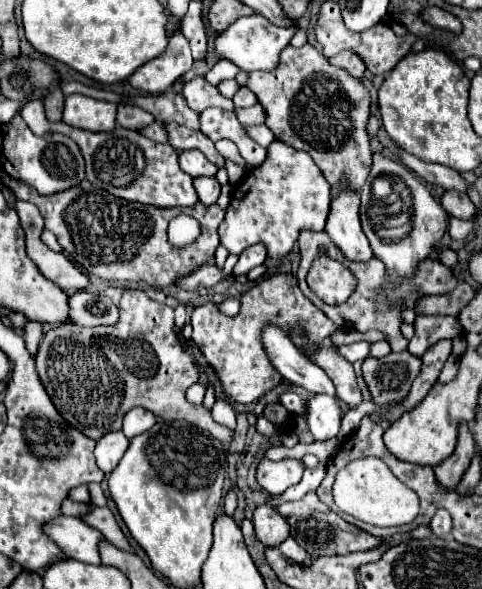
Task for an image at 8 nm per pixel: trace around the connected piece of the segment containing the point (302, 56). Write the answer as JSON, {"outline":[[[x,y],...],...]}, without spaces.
{"outline":[[[306,43],[304,47],[288,45],[282,51],[276,69],[250,73],[246,87],[254,91],[260,105],[264,107],[266,127],[274,133],[276,139],[310,153],[310,157],[318,163],[326,181],[332,187],[350,187],[352,191],[358,191],[362,187],[372,167],[372,151],[366,133],[366,123],[370,115],[370,93],[364,87],[362,79],[352,77],[344,67],[332,65],[320,49]]]}

